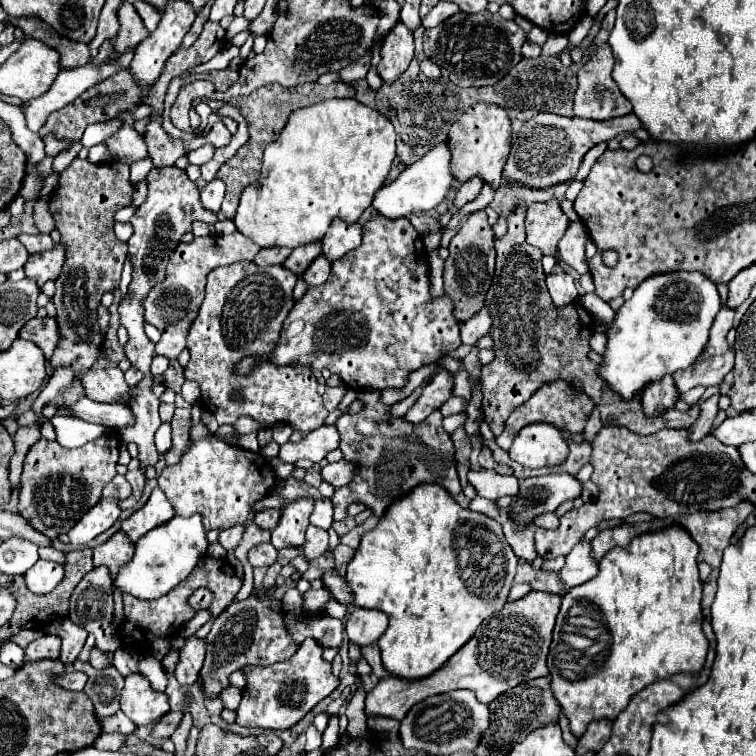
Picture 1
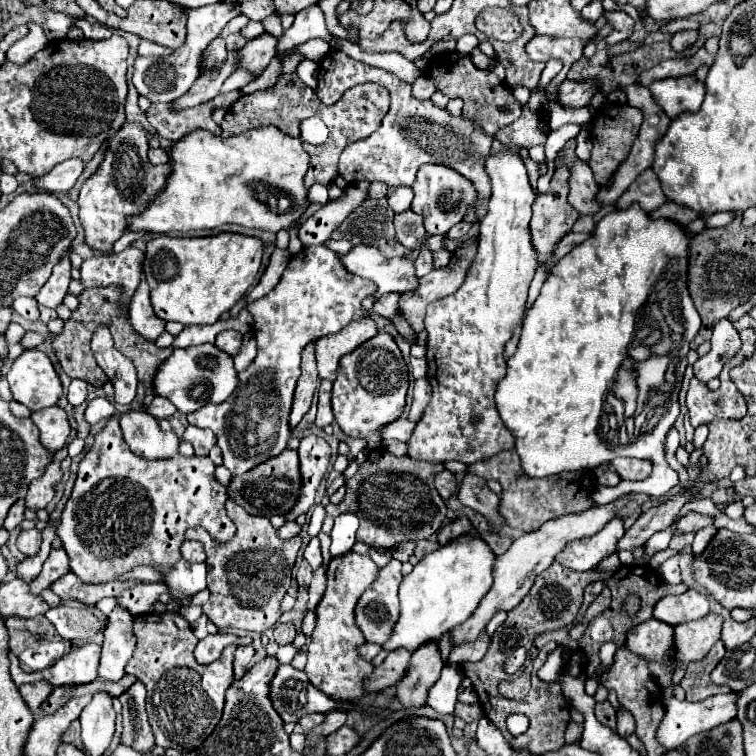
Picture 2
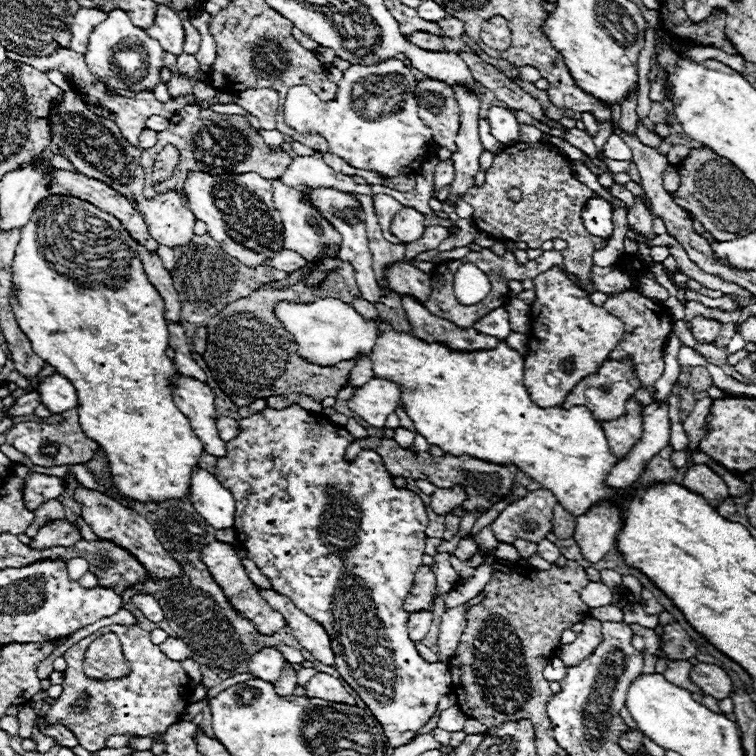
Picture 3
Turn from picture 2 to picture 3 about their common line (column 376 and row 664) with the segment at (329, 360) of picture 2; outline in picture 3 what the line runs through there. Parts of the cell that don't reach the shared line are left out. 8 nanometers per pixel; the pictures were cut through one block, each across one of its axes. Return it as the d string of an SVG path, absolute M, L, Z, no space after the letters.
M258 588L258 590L262 598L266 598L266 602L284 616L286 624L292 628L292 634L296 636L300 646L304 646L322 664L334 666L334 652L330 648L330 636L326 634L326 630L316 620L306 616L302 610L298 610L286 596L278 594L276 590L272 588L270 590Z

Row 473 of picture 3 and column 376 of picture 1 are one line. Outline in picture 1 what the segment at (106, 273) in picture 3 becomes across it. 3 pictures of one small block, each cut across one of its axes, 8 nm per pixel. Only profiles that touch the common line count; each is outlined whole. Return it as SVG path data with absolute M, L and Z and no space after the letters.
M336 98L298 108L290 114L278 140L266 148L258 188L252 184L242 192L234 224L244 236L252 238L262 248L296 248L300 244L316 242L326 234L332 218L356 222L362 216L362 212L372 204L374 194L384 186L394 156L396 132L392 122L384 114L378 114L378 110L360 104L356 98Z

